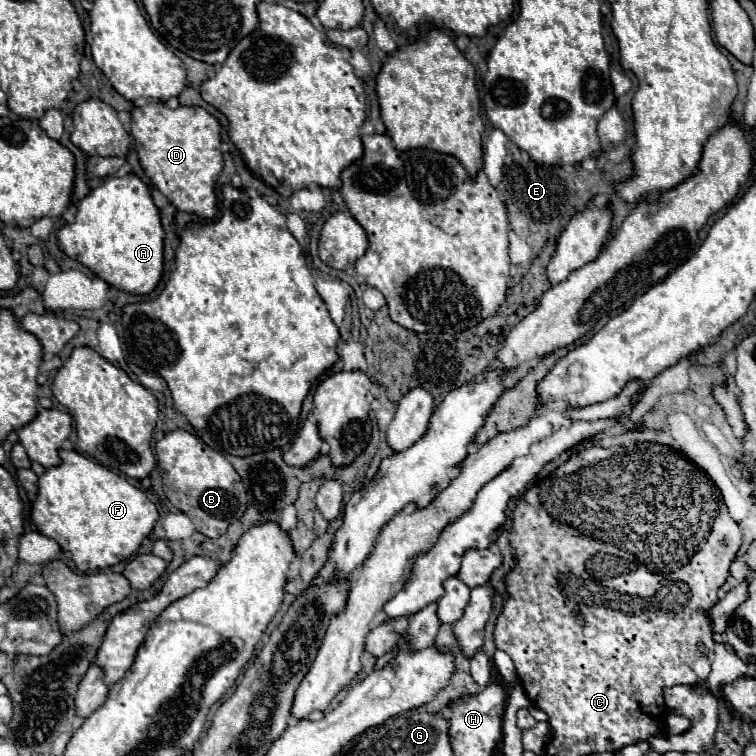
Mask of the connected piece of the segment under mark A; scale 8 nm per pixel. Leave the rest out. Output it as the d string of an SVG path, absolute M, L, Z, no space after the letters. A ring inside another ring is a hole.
M136 174L104 178L92 188L80 200L74 224L68 224L58 232L58 244L70 258L82 262L110 286L124 292L148 294L162 278L164 230L160 212L148 184Z

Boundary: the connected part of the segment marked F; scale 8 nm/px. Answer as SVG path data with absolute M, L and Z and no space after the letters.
M60 450L60 456L62 464L48 468L38 480L38 496L32 508L32 520L36 528L48 538L56 540L64 552L70 552L72 560L82 572L98 568L102 570L122 560L128 560L140 548L142 540L152 532L158 520L158 510L154 502L142 490L132 486L124 476L108 470L106 466L98 464L88 456L82 456L74 450Z

